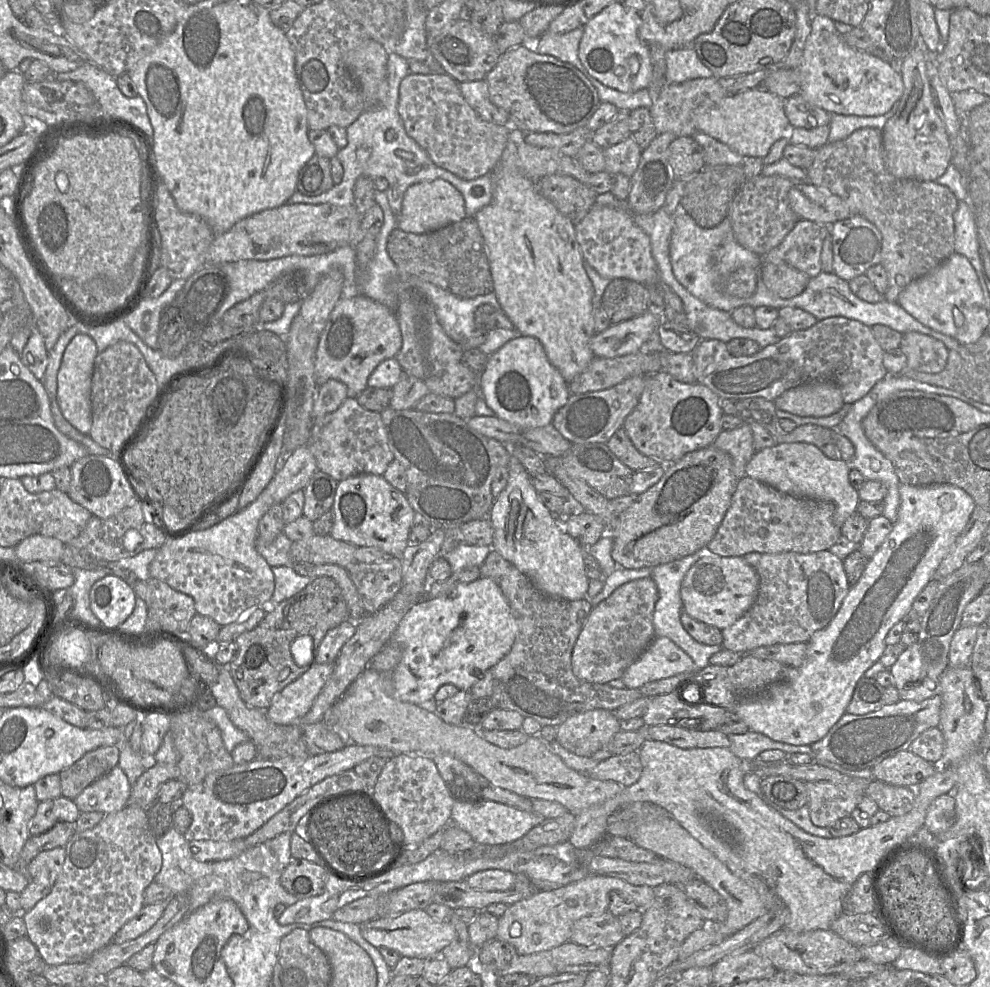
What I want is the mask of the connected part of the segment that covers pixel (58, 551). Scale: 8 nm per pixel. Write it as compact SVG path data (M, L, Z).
M33 534L20 541L14 549L21 562L62 561L64 543L54 537Z

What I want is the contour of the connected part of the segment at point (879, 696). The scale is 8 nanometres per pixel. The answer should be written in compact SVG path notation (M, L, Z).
M863 677L856 685L846 712L864 715L885 705L884 690L876 679Z

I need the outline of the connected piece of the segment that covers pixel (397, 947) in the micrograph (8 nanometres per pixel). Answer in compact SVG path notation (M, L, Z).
M410 910L397 916L378 917L360 925L361 934L374 947L385 947L402 957L429 960L458 939L457 931L448 921L438 921L424 910Z

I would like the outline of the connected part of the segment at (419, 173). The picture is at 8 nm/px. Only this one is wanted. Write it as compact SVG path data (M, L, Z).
M395 52L388 54L387 83L388 93L384 100L374 107L366 108L360 116L346 129L348 143L339 149L337 157L343 167L344 176L340 184L328 191L309 196L298 189L289 198L287 204L328 204L334 206L354 205L354 186L360 176L368 176L374 181L379 177L387 179L389 185L386 190L389 205L397 216L402 209L402 202L406 190L413 184L435 179L443 179L451 183L463 196L466 216L473 217L484 206L491 202L493 195L494 177L491 174L471 180L462 179L455 174L437 166L427 152L412 139L405 130L403 121L398 112L399 85L410 74L407 59Z

